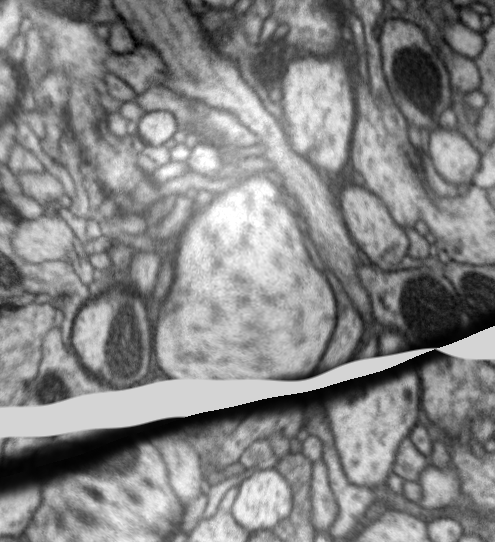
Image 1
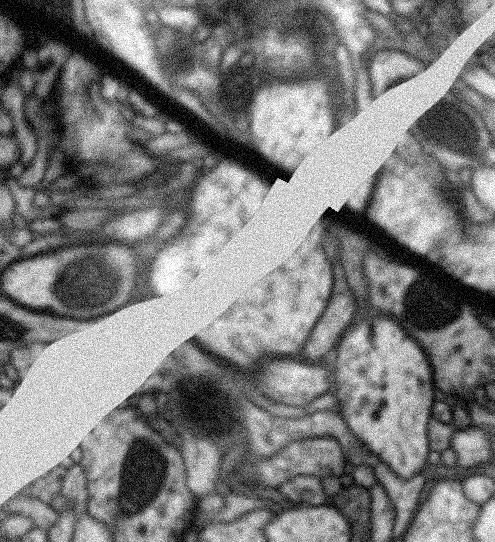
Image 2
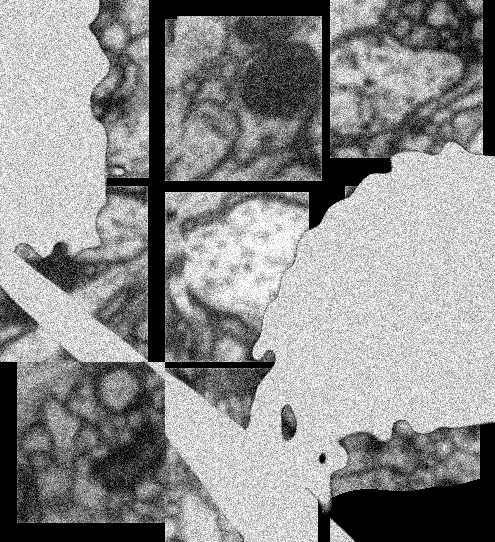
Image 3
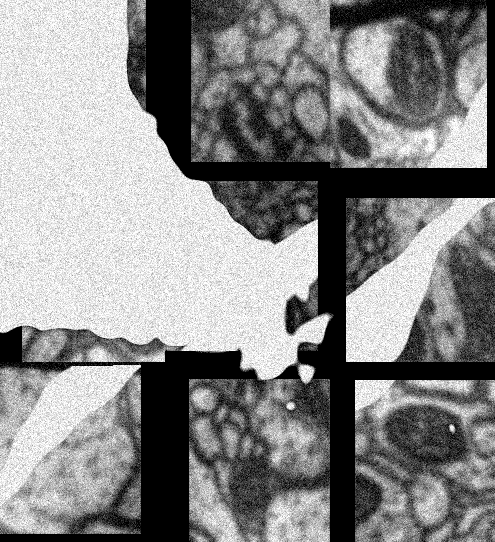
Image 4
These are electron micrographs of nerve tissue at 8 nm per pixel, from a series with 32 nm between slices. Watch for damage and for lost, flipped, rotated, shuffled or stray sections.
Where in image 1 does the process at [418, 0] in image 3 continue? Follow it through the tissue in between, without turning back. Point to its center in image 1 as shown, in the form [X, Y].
[441, 458]

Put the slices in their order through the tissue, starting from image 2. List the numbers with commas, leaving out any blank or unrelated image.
2, 1, 4, 3

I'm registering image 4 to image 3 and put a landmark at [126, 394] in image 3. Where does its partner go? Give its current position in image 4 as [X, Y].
[308, 121]

